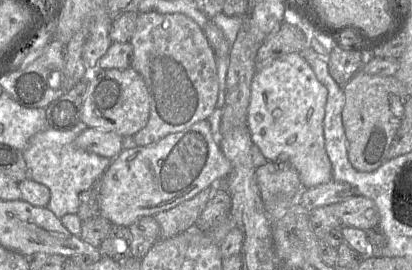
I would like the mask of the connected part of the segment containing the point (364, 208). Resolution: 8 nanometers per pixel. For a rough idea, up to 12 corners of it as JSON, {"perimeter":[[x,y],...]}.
{"perimeter":[[355,194],[335,204],[341,225],[367,230],[380,221],[375,202]]}

